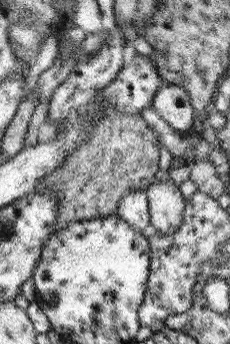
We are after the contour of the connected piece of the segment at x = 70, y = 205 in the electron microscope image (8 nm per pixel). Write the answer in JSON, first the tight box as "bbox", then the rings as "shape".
{"bbox":[35,111,160,238],"shape":[[[113,111],[111,115],[103,117],[87,141],[67,157],[65,165],[61,169],[50,173],[41,181],[39,188],[35,187],[35,193],[53,194],[59,201],[59,229],[51,235],[53,238],[63,229],[69,228],[73,222],[86,220],[89,218],[101,218],[118,214],[122,199],[135,189],[145,190],[155,179],[155,174],[159,171],[160,153],[159,147],[155,145],[155,135],[149,129],[148,124],[143,121],[143,113],[131,114]]]}

